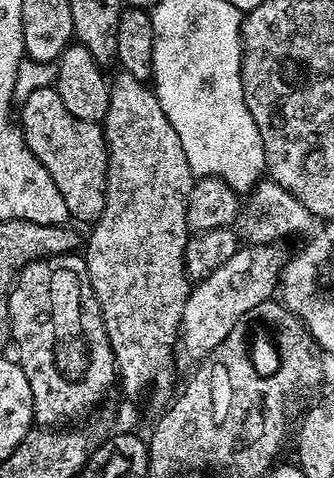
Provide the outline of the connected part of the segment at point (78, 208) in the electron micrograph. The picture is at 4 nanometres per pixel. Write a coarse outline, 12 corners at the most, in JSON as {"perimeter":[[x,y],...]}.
{"perimeter":[[53,86],[19,106],[19,125],[69,218],[96,223],[109,186],[98,123]]}

